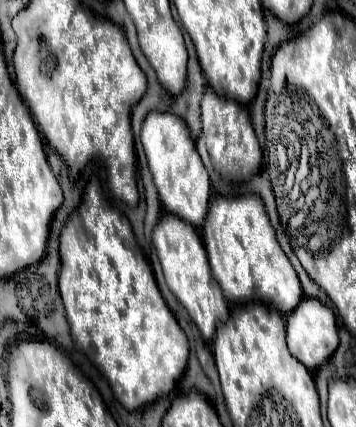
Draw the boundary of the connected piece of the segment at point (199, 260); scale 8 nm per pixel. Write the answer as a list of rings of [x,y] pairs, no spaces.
[[[163,214],[159,224],[153,230],[153,246],[163,266],[163,274],[165,274],[165,282],[169,290],[185,306],[191,320],[201,330],[201,336],[205,340],[211,340],[215,334],[217,322],[225,322],[229,310],[227,310],[227,302],[223,298],[221,288],[213,280],[213,274],[209,270],[209,260],[207,260],[207,254],[205,254],[205,248],[197,230],[189,226],[189,222],[173,214]]]

